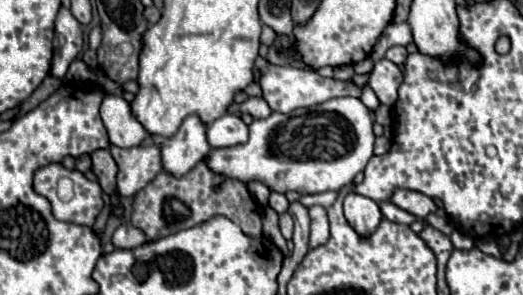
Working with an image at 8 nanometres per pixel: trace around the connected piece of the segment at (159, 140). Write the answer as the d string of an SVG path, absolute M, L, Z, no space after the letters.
M191 114L183 120L179 130L169 136L151 136L141 145L157 144L161 148L163 168L171 174L187 174L197 162L201 162L211 146L205 140L205 124L197 114Z

